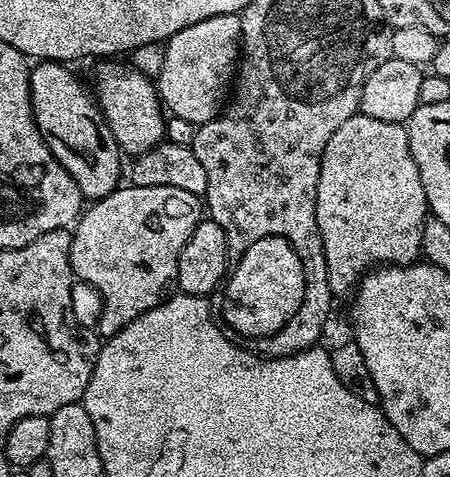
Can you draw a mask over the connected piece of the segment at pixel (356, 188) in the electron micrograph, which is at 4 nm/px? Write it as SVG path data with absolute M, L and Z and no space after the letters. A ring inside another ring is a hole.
M362 113L349 117L349 121L345 121L333 137L329 137L317 181L317 229L325 245L327 280L332 296L350 296L364 272L376 265L416 262L421 255L423 223L428 218L425 189L421 185L417 161L413 161L413 153L409 149L406 126L393 121L377 121L377 117Z

